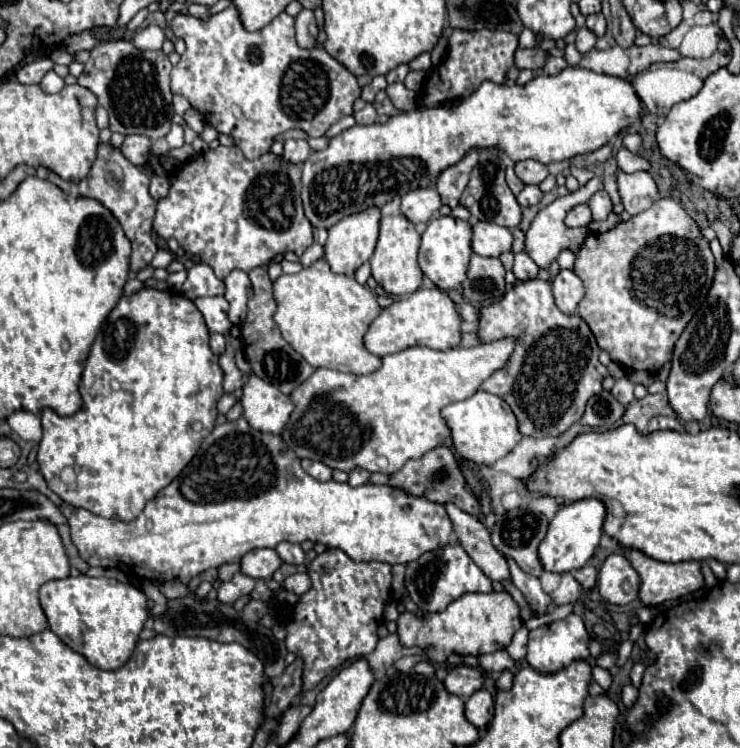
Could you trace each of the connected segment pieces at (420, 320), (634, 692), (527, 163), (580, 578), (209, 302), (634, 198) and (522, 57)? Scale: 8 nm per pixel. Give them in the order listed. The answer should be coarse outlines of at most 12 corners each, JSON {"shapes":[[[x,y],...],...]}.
{"shapes":[[[419,288],[373,320],[375,356],[461,342],[461,316],[439,288]],[[625,685],[621,692],[622,702],[631,708],[638,698],[638,689]],[[521,160],[515,174],[523,184],[539,184],[549,172],[537,160]],[[591,564],[575,570],[583,588],[595,588],[597,570]],[[225,296],[197,298],[209,332],[229,334]],[[619,172],[621,202],[631,216],[661,198],[649,172]],[[539,46],[515,52],[515,66],[537,70],[547,62]]]}

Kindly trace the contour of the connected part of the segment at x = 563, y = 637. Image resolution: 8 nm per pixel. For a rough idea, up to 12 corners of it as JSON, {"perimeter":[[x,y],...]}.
{"perimeter":[[577,614],[529,632],[527,662],[543,674],[589,658]]}

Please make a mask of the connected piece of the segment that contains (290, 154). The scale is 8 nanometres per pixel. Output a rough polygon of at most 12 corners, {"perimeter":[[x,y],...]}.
{"perimeter":[[285,140],[283,158],[303,164],[311,154],[307,140]]}

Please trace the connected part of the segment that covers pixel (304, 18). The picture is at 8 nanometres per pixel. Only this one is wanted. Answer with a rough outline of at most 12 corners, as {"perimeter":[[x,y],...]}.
{"perimeter":[[311,10],[295,18],[301,48],[317,48],[317,24]]}

